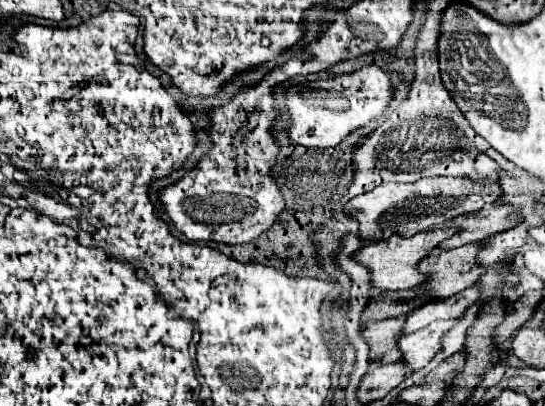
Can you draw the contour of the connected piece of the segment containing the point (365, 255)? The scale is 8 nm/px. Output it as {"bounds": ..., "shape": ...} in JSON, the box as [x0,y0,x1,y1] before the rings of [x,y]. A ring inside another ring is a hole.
{"bounds":[354,227,458,291],"shape":[[[446,227],[446,229],[432,229],[432,231],[420,231],[414,237],[400,237],[400,235],[392,235],[386,241],[376,241],[376,243],[366,243],[364,247],[360,247],[354,253],[356,263],[360,263],[362,267],[366,267],[370,271],[370,283],[380,289],[380,291],[404,291],[404,289],[412,289],[418,287],[420,283],[426,281],[426,275],[416,271],[416,265],[420,259],[428,257],[442,239],[448,239],[456,233],[458,229],[454,227]]]}

